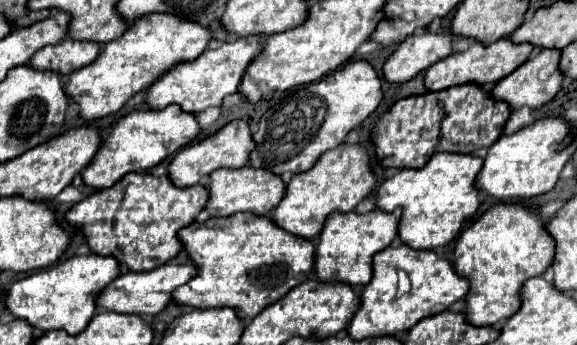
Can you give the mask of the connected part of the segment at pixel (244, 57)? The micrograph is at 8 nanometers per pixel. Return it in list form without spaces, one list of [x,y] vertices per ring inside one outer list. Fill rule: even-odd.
[[[265,36],[237,38],[235,42],[227,42],[215,50],[203,52],[195,60],[175,64],[147,88],[147,96],[145,96],[147,106],[151,110],[161,110],[169,104],[177,104],[183,112],[189,112],[189,114],[199,114],[209,106],[219,106],[227,94],[237,92],[243,72],[251,64],[251,60],[259,54],[263,40]]]

